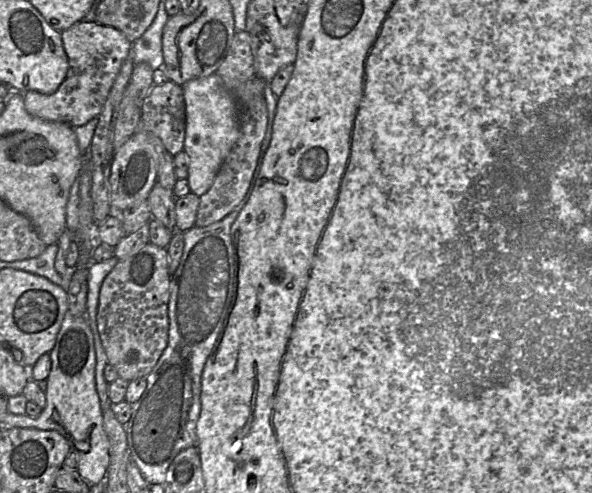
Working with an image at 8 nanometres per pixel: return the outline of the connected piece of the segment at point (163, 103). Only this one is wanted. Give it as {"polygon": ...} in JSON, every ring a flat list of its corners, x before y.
{"polygon":[[171,81,160,86,153,85,142,103,141,124,162,141,173,157,181,151,184,152,186,110,182,87]]}

